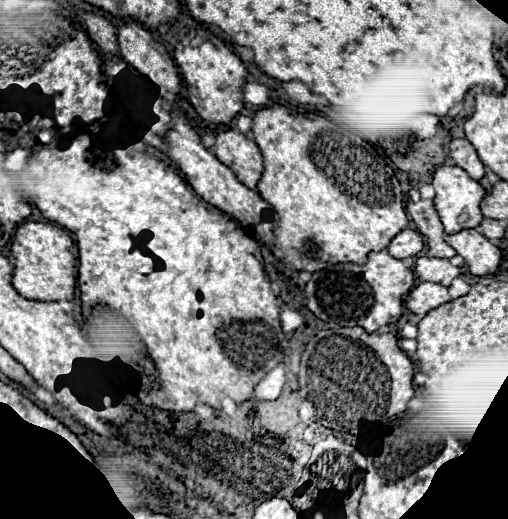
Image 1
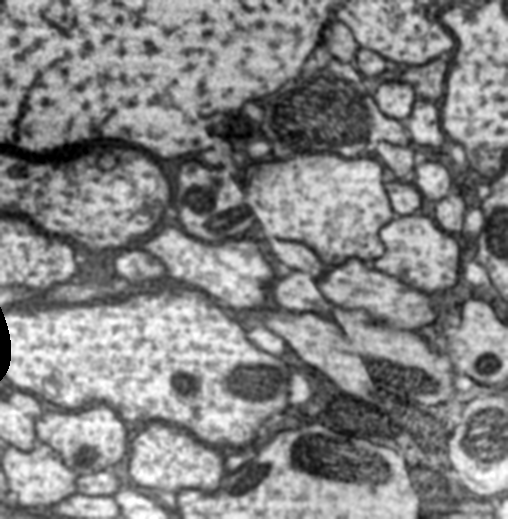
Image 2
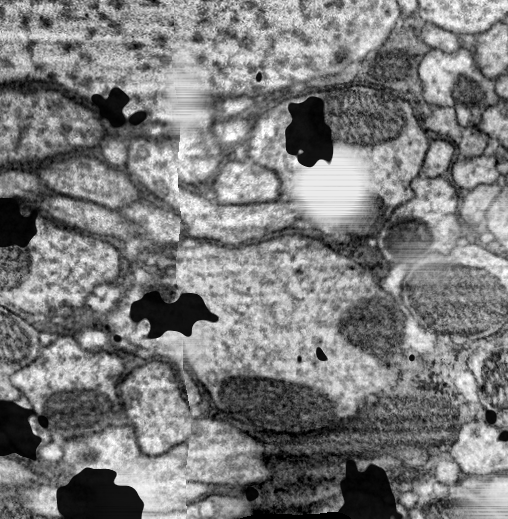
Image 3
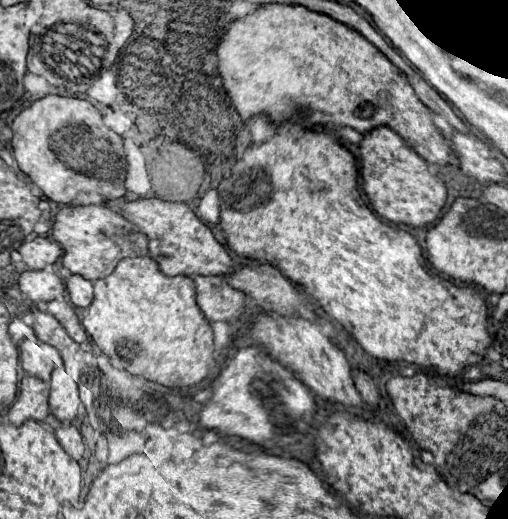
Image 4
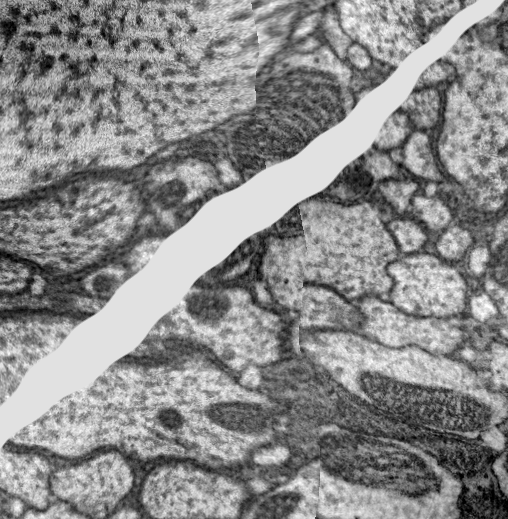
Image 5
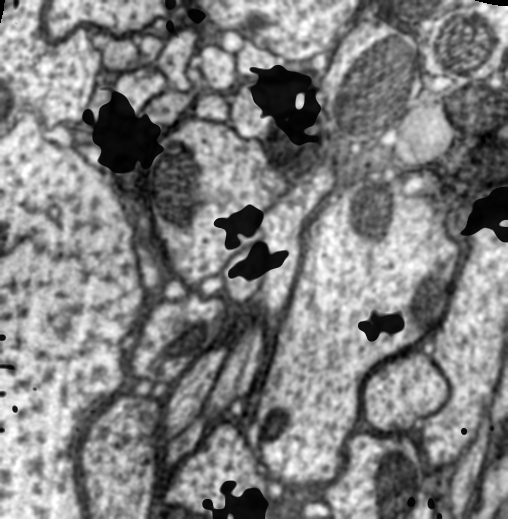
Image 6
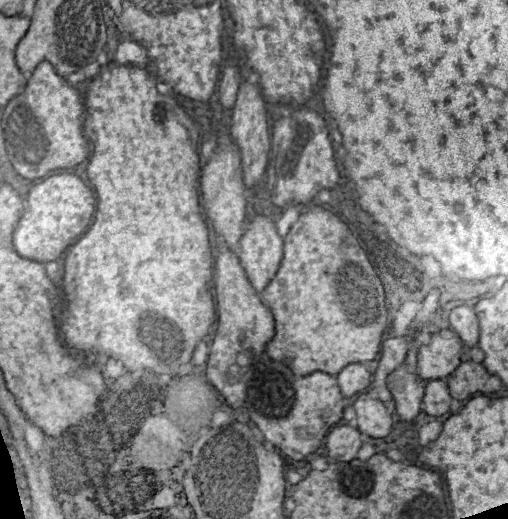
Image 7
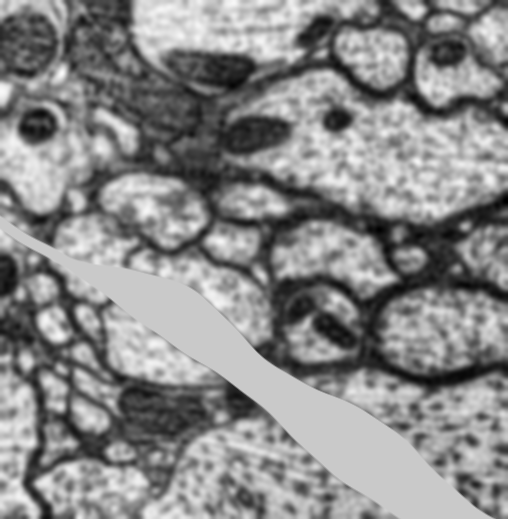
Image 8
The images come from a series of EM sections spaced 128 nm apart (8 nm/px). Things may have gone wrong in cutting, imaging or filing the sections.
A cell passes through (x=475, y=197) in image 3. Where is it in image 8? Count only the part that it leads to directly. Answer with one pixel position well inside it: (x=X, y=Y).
(x=44, y=285)

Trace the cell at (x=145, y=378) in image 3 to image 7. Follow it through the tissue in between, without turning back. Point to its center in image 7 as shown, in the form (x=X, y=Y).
(x=60, y=207)

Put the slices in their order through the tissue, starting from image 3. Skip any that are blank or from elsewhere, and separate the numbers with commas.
3, 1, 6, 7, 4, 8, 2, 5

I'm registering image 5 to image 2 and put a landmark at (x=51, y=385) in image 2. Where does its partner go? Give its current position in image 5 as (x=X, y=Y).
(x=54, y=435)

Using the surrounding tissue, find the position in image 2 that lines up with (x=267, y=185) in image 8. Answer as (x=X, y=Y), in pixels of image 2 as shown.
(x=254, y=327)

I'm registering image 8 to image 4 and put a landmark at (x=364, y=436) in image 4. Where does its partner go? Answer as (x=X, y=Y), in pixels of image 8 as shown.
(x=428, y=316)

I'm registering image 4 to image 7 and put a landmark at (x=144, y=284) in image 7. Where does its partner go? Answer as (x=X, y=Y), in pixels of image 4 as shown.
(x=280, y=199)

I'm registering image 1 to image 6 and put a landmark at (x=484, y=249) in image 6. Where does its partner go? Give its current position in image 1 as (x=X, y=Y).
(x=138, y=419)

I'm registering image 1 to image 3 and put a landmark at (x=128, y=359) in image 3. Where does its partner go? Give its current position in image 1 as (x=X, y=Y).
(x=34, y=204)

